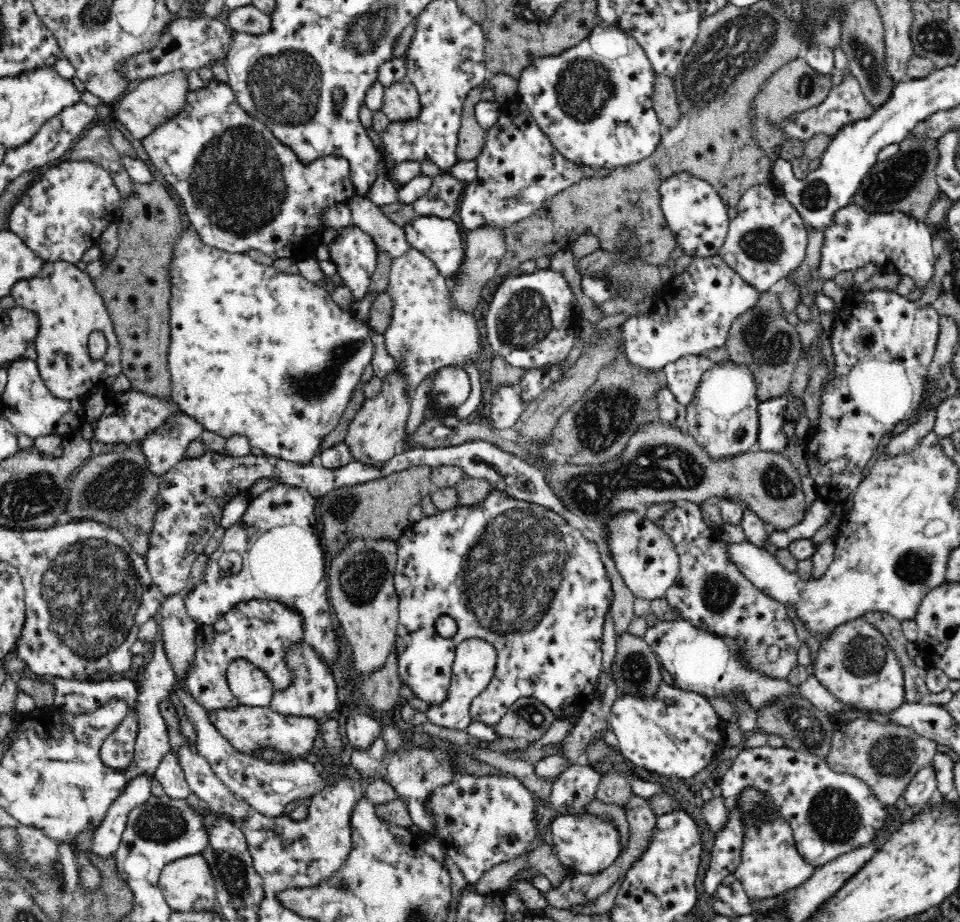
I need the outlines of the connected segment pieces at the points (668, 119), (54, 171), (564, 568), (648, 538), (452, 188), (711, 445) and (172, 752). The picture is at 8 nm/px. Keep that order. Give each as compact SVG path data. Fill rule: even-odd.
M654 71L654 82L652 82L653 107L662 125L672 126L678 120L678 105L671 76Z
M66 158L60 164L44 170L39 182L30 186L21 196L10 213L8 230L20 236L44 261L65 261L76 265L90 247L98 244L102 232L118 217L121 210L118 189L106 169L92 161Z
M493 490L479 505L452 506L437 511L434 516L425 517L416 523L409 524L402 535L395 540L397 546L397 565L395 570L395 587L399 596L399 623L397 646L402 683L407 683L415 696L429 705L441 704L446 699L451 681L451 670L455 659L456 647L466 639L482 639L494 645L497 650L497 663L490 684L472 702L470 713L473 719L495 725L509 710L509 707L520 696L535 696L544 702L557 718L573 718L581 715L586 706L595 700L596 676L601 670L602 638L607 618L610 617L613 601L612 581L605 569L598 545L585 538L580 529L574 529L566 520L556 513L538 504L514 500L514 498ZM446 614L457 622L457 632L449 638L442 637L436 631L436 618Z
M634 511L615 516L611 520L608 538L616 566L633 595L648 600L664 597L679 573L679 556L668 535L658 525Z
M449 173L436 175L430 190L412 202L416 214L450 218L457 210L464 184L460 185L460 180Z
M731 359L722 364L711 362L711 366L701 376L693 401L686 408L688 431L712 456L728 456L728 454L744 452L748 448L757 446L759 442L760 401L755 376L746 365Z
M171 746L160 760L155 771L155 778L162 783L165 793L172 798L193 796L181 763L179 750L175 746Z

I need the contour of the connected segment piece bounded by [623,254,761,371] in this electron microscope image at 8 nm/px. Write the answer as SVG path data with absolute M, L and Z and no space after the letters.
M718 254L696 256L685 272L678 273L666 284L655 298L658 313L652 316L629 317L623 322L625 342L623 354L630 368L657 371L666 364L679 360L686 354L706 354L709 349L722 347L733 320L747 310L758 306L761 293L736 273Z

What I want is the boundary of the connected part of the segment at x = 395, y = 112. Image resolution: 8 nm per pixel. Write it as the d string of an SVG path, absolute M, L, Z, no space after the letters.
M406 80L385 89L381 111L392 123L416 122L421 110L420 93L412 81Z

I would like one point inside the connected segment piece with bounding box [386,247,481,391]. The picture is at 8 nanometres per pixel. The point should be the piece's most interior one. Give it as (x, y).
(437, 336)

